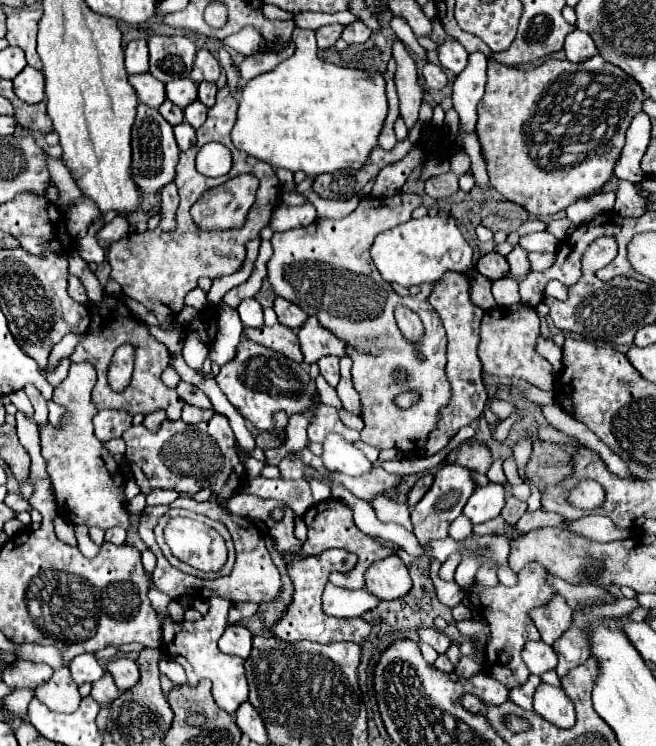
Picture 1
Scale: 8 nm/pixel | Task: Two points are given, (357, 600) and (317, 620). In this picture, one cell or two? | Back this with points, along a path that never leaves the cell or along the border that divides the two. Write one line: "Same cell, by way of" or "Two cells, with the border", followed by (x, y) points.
Two cells, with the border (329, 582), (326, 584), (322, 594), (322, 608), (324, 608), (324, 612), (327, 615), (340, 618), (360, 616)

